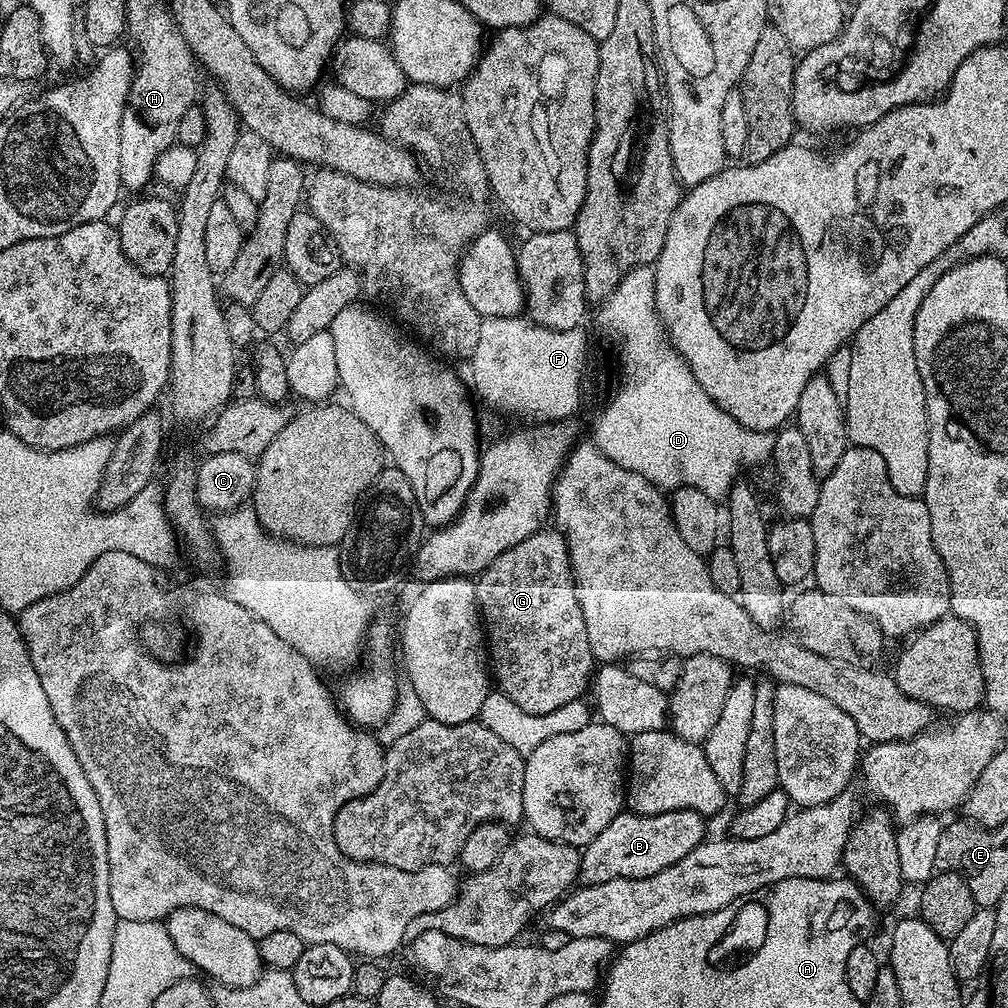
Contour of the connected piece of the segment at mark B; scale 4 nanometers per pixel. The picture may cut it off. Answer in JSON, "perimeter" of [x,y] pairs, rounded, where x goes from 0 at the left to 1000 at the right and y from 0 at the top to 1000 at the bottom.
{"perimeter":[[[620,804],[593,827],[585,836],[578,838],[575,850],[575,873],[579,877],[609,875],[613,871],[641,871],[677,855],[685,843],[698,836],[699,811],[688,804],[669,804],[652,810],[634,810],[633,807]]]}

